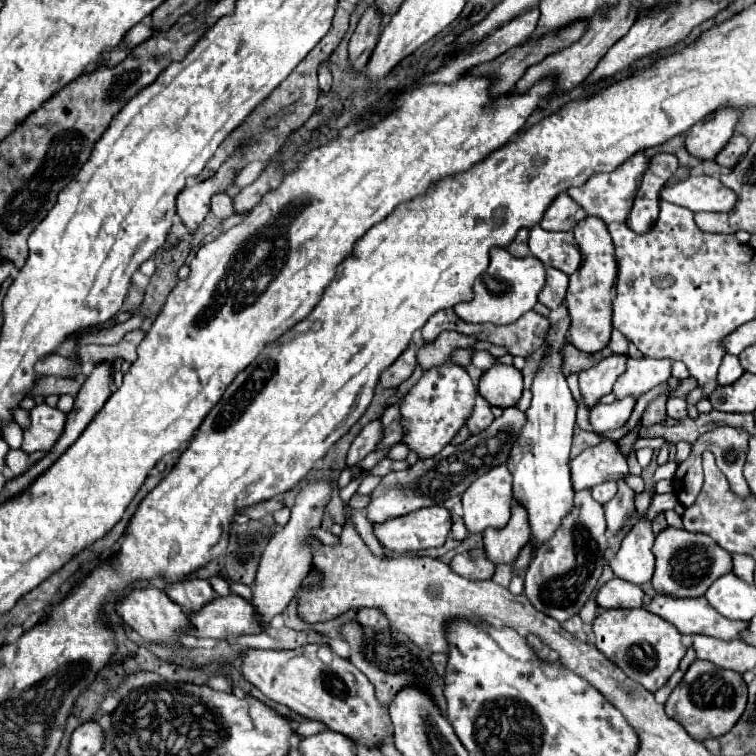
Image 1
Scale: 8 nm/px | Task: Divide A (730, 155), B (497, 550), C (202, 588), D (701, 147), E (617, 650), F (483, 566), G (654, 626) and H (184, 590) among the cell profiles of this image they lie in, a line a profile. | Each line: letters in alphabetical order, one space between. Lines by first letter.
A
B
C H
D
E G
F

